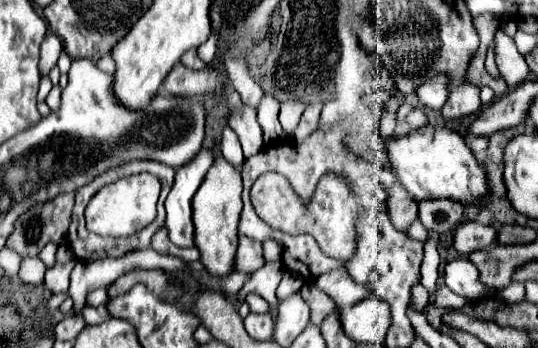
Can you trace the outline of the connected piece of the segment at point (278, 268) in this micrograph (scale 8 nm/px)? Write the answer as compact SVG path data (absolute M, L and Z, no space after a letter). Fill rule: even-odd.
M268 239L263 243L263 253L265 258L265 264L262 269L258 269L250 281L242 287L242 291L238 293L238 299L244 301L244 297L254 291L258 295L262 295L268 303L270 303L270 315L276 319L276 305L278 305L278 299L276 299L276 289L272 287L278 287L282 275L284 275L284 267L282 267L282 259L280 255L276 257L276 241L273 239ZM264 287L264 289L262 289Z

